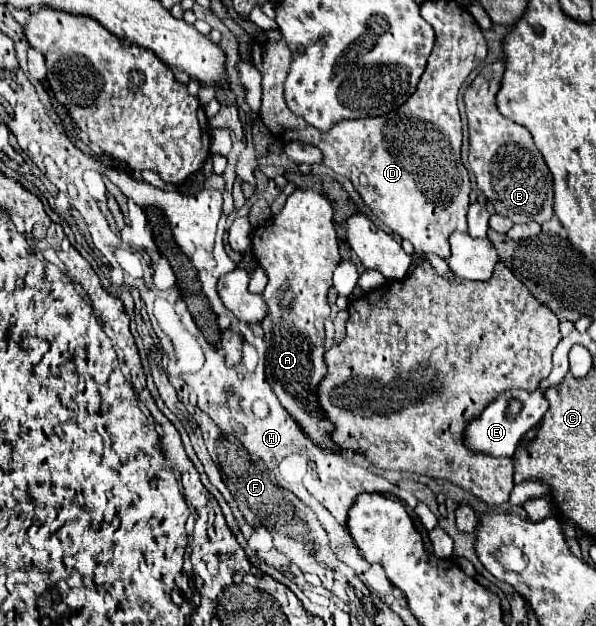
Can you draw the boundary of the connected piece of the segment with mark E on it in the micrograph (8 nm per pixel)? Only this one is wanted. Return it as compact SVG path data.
M506 390L502 392L482 414L480 418L472 420L468 428L464 430L464 442L472 450L486 452L490 456L512 456L516 452L518 440L536 424L542 420L542 416L548 410L548 400L544 398L544 392L534 390Z

